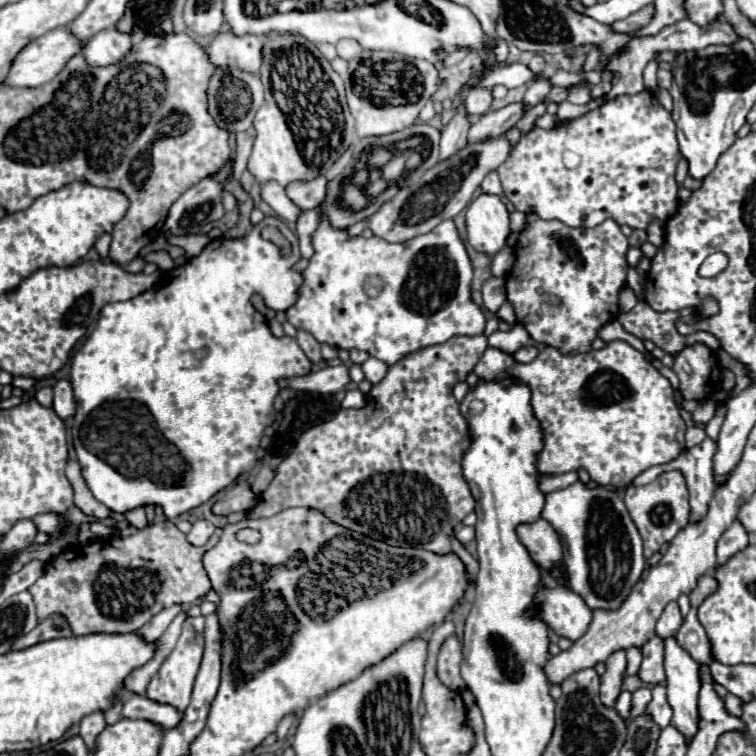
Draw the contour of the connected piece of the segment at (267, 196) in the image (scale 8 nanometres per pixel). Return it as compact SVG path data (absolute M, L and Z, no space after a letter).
M265 183L261 185L261 197L273 207L273 211L283 219L283 221L291 221L295 223L299 219L299 215L303 213L285 193L283 187L279 187L279 183Z

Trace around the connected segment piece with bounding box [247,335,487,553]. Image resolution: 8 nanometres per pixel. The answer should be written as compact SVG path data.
M477 335L451 337L445 343L405 355L389 367L381 383L371 387L365 395L365 407L341 409L335 419L315 425L299 437L293 451L277 467L267 491L263 491L257 505L247 511L247 517L265 519L287 507L307 507L321 511L329 521L345 529L385 541L387 545L403 545L403 541L407 541L411 547L449 553L453 527L475 507L475 499L471 499L471 491L459 471L463 451L467 449L467 421L459 413L459 403L451 395L451 389L457 381L465 381L485 349L487 335Z

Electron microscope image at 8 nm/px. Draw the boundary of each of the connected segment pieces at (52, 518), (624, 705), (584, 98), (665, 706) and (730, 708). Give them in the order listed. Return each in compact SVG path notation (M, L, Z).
M37 515L37 517L33 519L35 527L37 527L39 531L45 531L45 533L55 531L57 525L59 525L59 521L61 521L61 515Z
M623 691L623 693L619 695L617 703L615 703L615 711L617 711L617 715L619 715L621 719L627 721L629 715L631 715L631 709L633 709L633 695L627 693L627 691Z
M575 87L569 91L569 97L567 97L569 103L575 103L575 105L587 105L591 101L589 97L589 87Z
M655 685L653 687L653 699L647 705L647 711L653 715L655 723L659 723L661 727L667 727L671 723L673 709L671 709L671 705L667 701L667 693L665 693L663 685Z
M729 693L729 695L725 697L725 709L727 709L729 715L733 715L733 717L741 717L741 713L743 713L743 703L741 703L739 697L735 697L735 695Z

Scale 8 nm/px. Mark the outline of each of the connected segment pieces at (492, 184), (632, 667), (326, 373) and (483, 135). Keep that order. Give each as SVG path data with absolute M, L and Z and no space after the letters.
M491 171L491 173L483 179L483 183L481 183L481 193L485 193L485 195L501 195L501 193L503 193L501 183L499 183L499 177L497 177L495 171Z
M631 649L627 651L627 669L625 669L625 677L637 675L641 667L641 651L639 649Z
M337 365L337 367L325 367L321 371L309 373L305 377L283 379L281 387L293 387L297 391L331 395L331 393L341 391L347 383L349 383L349 369L347 369L347 365Z
M511 103L505 105L497 111L489 111L485 113L481 119L477 119L471 129L469 129L469 141L475 139L489 139L495 135L505 133L507 129L511 129L525 113L525 105L523 103Z

